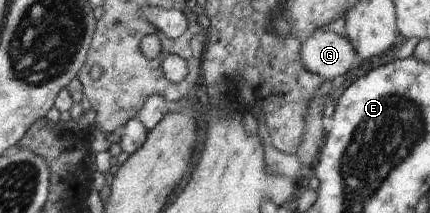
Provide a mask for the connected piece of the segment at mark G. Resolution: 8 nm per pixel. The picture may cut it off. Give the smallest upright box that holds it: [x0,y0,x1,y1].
[300,29,358,80]

